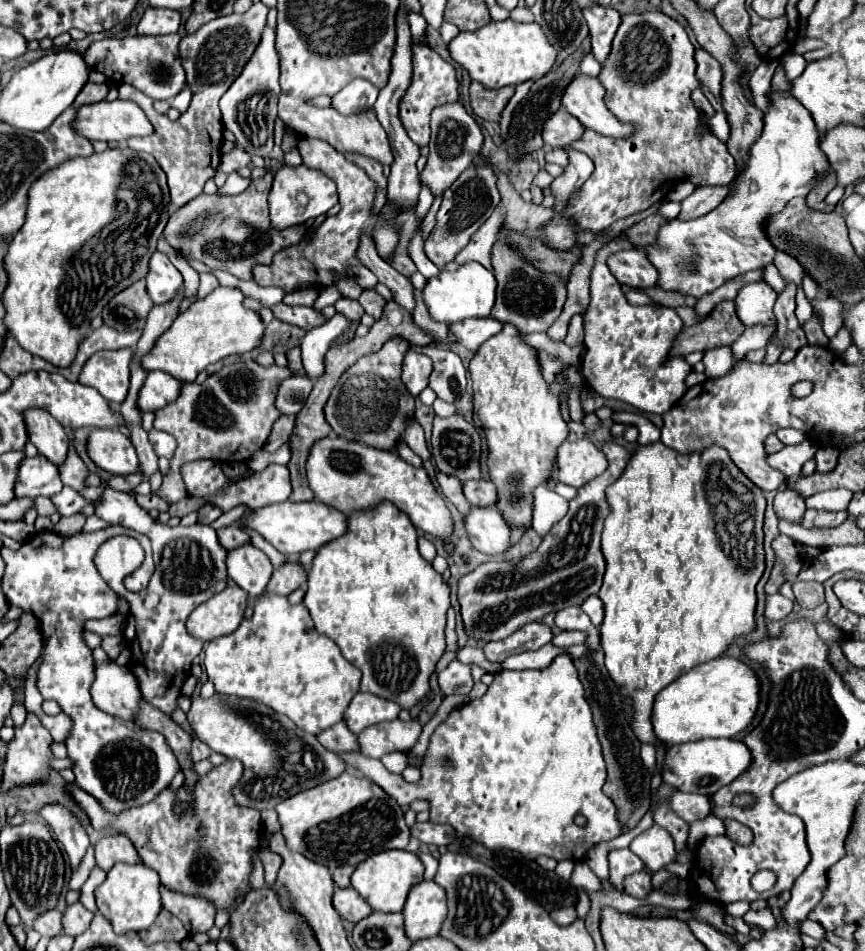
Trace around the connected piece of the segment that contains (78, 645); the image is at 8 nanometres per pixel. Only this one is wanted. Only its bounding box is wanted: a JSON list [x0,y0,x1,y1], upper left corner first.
[2,525,180,813]

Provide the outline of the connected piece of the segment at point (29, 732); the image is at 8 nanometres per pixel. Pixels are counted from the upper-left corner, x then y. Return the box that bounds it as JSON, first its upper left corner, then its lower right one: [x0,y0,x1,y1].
[2,713,52,789]

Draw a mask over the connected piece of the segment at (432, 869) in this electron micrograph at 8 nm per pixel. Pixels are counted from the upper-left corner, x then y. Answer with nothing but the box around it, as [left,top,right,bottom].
[420,853,438,879]

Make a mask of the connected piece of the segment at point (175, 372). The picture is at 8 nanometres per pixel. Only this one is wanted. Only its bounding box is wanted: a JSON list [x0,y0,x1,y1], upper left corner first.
[142,287,274,381]

